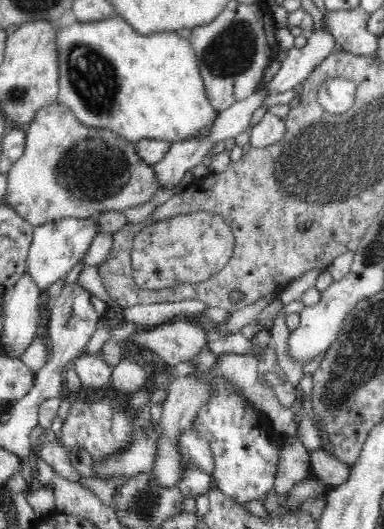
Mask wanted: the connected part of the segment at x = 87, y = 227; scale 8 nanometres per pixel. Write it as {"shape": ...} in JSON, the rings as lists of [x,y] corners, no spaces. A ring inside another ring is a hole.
{"shape":[[[97,216],[56,220],[34,227],[32,244],[26,258],[26,272],[30,273],[38,289],[48,289],[57,280],[66,277],[74,265],[88,252],[92,240],[99,234]]]}

